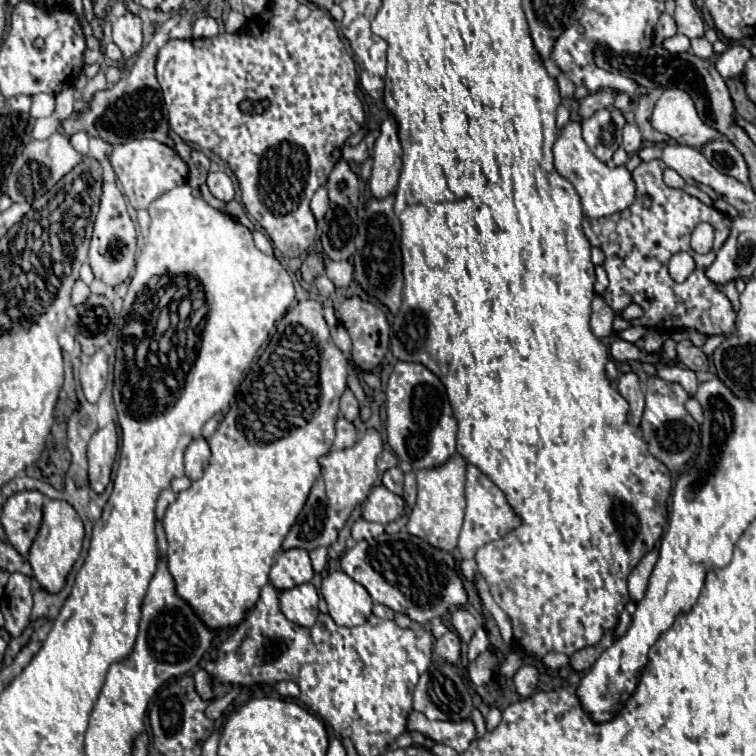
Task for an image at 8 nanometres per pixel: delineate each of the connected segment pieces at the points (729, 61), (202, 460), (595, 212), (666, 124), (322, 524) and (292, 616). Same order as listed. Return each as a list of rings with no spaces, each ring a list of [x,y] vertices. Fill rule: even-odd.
[[[734,44],[730,46],[724,54],[718,56],[718,62],[714,62],[716,70],[724,76],[724,78],[738,78],[740,82],[746,80],[744,76],[744,64],[746,60],[750,58],[750,50],[740,46],[740,44]]]
[[[204,438],[194,440],[188,448],[186,448],[186,456],[184,456],[184,464],[186,464],[186,476],[190,480],[198,480],[202,476],[202,472],[206,470],[206,464],[210,460],[210,446]]]
[[[572,120],[562,128],[562,132],[554,144],[554,166],[566,180],[570,180],[574,184],[574,188],[582,200],[584,216],[588,216],[588,218],[612,216],[614,212],[626,210],[634,202],[636,184],[632,180],[632,172],[628,172],[626,166],[608,168],[604,162],[600,162],[586,146],[578,120]]]
[[[680,88],[664,90],[654,106],[650,124],[658,132],[668,134],[678,144],[692,148],[702,148],[710,140],[724,138],[718,130],[700,120],[692,96]]]
[[[368,430],[356,446],[346,448],[346,450],[332,450],[324,458],[320,458],[322,466],[322,476],[314,484],[308,502],[304,510],[300,512],[294,528],[290,528],[292,536],[284,538],[282,550],[290,548],[304,548],[304,550],[314,550],[318,546],[332,546],[338,538],[340,528],[348,520],[350,512],[356,508],[356,504],[362,504],[376,478],[378,478],[378,468],[376,468],[376,458],[382,452],[382,436],[376,430]]]
[[[302,584],[302,586],[294,586],[290,590],[282,590],[280,592],[280,608],[284,612],[284,616],[304,628],[314,626],[316,618],[318,618],[318,592],[312,584]]]

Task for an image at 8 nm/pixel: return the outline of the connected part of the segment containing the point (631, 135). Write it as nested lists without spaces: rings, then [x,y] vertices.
[[[626,124],[622,148],[624,148],[628,154],[634,154],[634,152],[640,150],[640,146],[642,146],[642,134],[640,134],[638,126],[636,126],[636,124]]]

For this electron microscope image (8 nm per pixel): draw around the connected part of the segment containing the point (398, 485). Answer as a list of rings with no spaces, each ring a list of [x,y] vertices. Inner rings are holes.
[[[390,468],[382,474],[382,484],[394,492],[394,494],[402,494],[404,488],[404,472],[400,468]]]

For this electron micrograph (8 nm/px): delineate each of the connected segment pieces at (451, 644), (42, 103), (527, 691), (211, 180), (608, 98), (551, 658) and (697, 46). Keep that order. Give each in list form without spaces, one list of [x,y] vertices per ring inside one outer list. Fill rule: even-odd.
[[[448,630],[442,638],[436,640],[434,650],[448,664],[456,664],[460,660],[460,638],[458,638],[458,634],[452,632],[452,630]]]
[[[36,94],[32,98],[32,108],[30,108],[30,116],[34,118],[42,118],[42,116],[50,116],[54,112],[54,98],[50,94]]]
[[[526,664],[524,668],[520,668],[514,676],[514,686],[516,686],[516,692],[526,698],[530,696],[534,690],[536,690],[536,684],[538,684],[538,668],[532,666],[532,664]]]
[[[210,172],[208,174],[208,188],[216,198],[220,198],[224,202],[230,202],[236,194],[230,176],[224,174],[224,172]]]
[[[610,90],[588,94],[586,98],[580,100],[580,116],[590,118],[596,110],[602,110],[606,104],[612,104],[612,102],[614,102],[614,94]]]
[[[550,652],[542,658],[542,662],[550,668],[566,668],[568,666],[568,656],[566,654],[558,654],[558,652]]]
[[[696,38],[690,42],[690,48],[692,52],[698,56],[698,58],[712,58],[714,56],[714,50],[712,50],[712,44],[706,40],[706,38]]]

